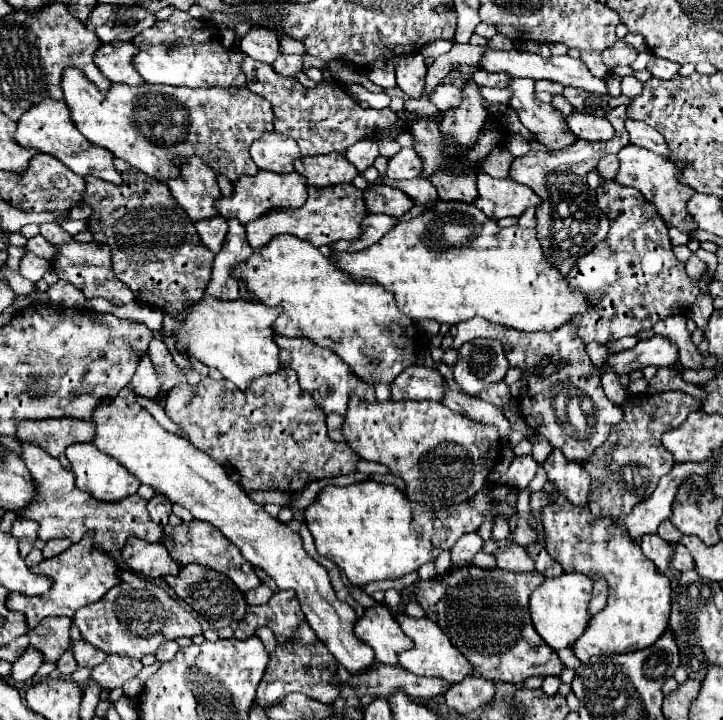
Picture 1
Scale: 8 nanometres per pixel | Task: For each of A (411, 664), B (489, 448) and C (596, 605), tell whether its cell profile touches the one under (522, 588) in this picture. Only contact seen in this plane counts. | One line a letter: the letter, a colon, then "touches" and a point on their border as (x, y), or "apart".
A: touches (452, 643)
B: apart
C: apart

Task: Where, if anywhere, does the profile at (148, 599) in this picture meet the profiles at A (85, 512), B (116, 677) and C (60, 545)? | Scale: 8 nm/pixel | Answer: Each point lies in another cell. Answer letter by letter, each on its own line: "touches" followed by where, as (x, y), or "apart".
A: apart
B: touches (124, 656)
C: apart

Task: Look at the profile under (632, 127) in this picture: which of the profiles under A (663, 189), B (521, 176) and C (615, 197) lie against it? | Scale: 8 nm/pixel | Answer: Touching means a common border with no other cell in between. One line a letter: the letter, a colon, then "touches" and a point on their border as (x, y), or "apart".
A: touches (650, 150)
B: touches (627, 133)
C: apart

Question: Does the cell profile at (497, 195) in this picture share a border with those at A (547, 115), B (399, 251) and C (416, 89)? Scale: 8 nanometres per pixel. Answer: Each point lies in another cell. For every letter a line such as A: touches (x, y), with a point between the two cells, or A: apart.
A: apart
B: touches (484, 213)
C: apart

